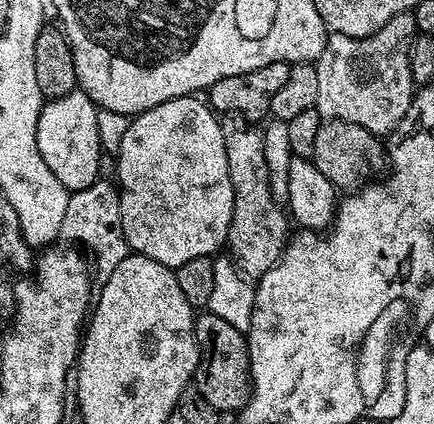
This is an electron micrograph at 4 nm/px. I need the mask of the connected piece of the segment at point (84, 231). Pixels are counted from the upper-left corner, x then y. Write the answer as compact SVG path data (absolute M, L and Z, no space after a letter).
M97 180L95 183L71 193L68 197L65 219L62 220L60 238L70 244L85 244L96 256L94 268L101 279L108 278L114 269L130 254L121 224L121 200L119 187L113 182Z

